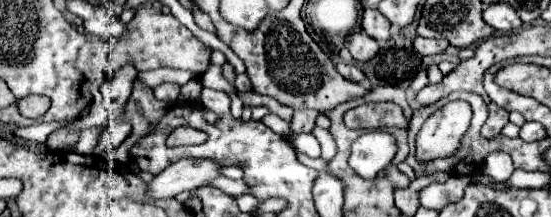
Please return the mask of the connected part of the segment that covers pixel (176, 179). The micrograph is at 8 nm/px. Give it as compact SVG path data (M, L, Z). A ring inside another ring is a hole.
M183 159L155 175L145 191L151 199L171 199L181 191L195 191L219 175L219 167L209 159Z

